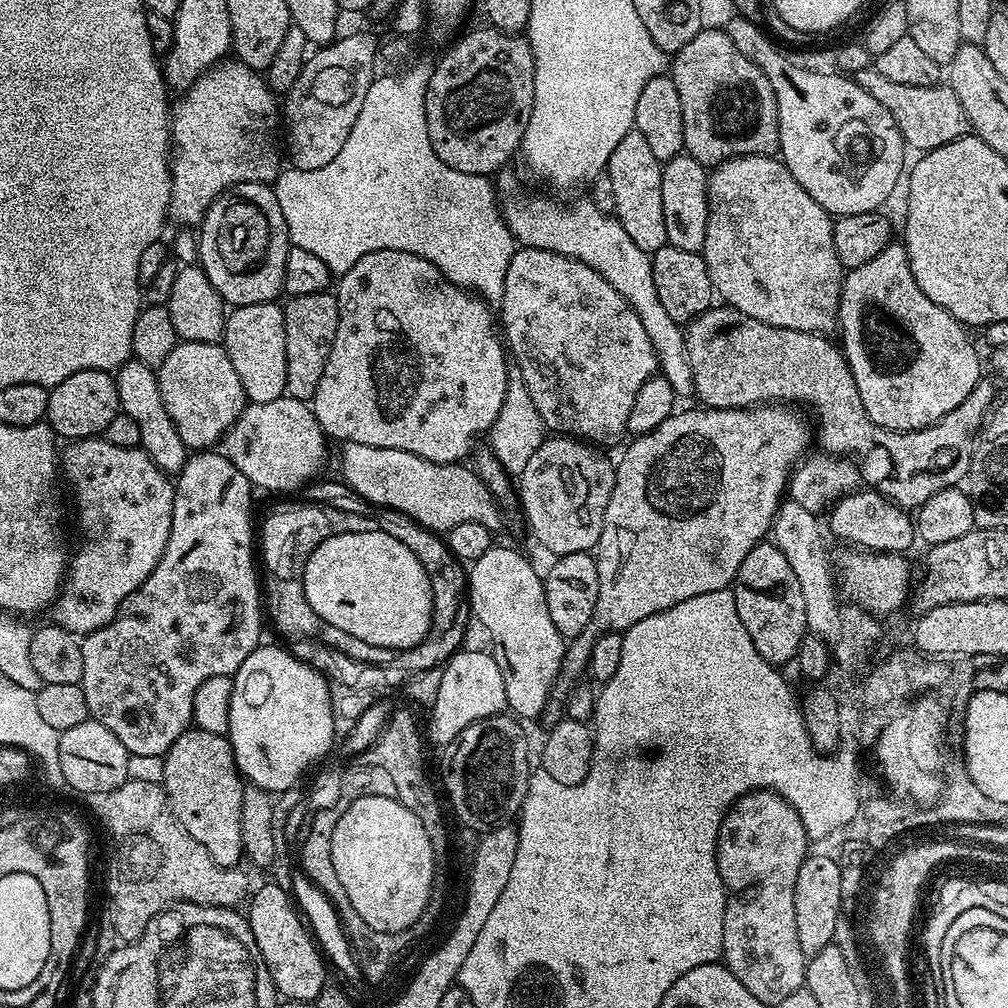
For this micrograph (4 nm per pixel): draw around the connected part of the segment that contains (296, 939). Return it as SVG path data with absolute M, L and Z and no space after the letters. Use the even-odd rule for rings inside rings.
M264 884L251 893L246 904L248 925L258 942L262 962L266 962L272 984L284 1000L315 1001L329 979L322 955L309 926L302 919L289 889L280 884Z

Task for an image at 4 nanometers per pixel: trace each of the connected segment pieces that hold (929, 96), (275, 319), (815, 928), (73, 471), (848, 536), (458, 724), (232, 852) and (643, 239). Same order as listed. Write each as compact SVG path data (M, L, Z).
M868 67L861 72L855 73L856 83L890 110L898 130L902 134L905 145L909 149L917 148L917 153L923 154L934 150L938 146L946 146L946 142L954 142L958 138L969 135L970 127L966 110L958 95L949 86L943 83L931 84L930 86L906 86L898 82L890 82L875 67Z
M279 303L233 307L224 321L222 343L238 373L238 382L242 382L244 395L251 403L274 402L285 395L286 326L284 309Z
M812 852L798 870L798 880L794 882L794 922L798 925L798 942L802 946L805 958L818 954L818 950L826 950L826 946L837 939L842 898L841 879L842 874L836 857L822 853Z
M91 436L85 440L73 440L67 447L62 452L62 476L68 479L72 496L76 499L80 528L84 531L84 545L77 556L75 553L71 557L60 595L54 601L54 620L61 628L87 634L113 620L124 599L134 594L134 590L138 590L142 582L150 578L154 566L158 566L170 538L176 490L169 473L154 466L152 459L139 446L114 446L100 436Z
M857 490L836 501L827 513L826 528L848 546L855 546L869 552L907 553L912 543L917 543L916 525L909 509L899 508L893 500L888 500L882 493L875 490Z
M457 650L443 665L443 670L438 698L430 708L432 717L428 720L428 728L426 724L427 739L432 739L439 746L446 746L458 738L466 726L482 718L499 716L506 708L504 675L493 656Z
M192 726L183 732L164 753L165 772L162 781L168 804L178 822L206 846L206 854L218 866L235 868L244 856L242 840L242 798L245 781L236 769L236 759L227 735L210 734Z
M630 131L618 146L614 146L614 154L610 154L606 177L612 187L612 204L614 215L620 221L622 230L630 234L634 246L646 253L654 253L668 243L666 238L666 222L662 218L662 161L654 158L646 138L638 131Z

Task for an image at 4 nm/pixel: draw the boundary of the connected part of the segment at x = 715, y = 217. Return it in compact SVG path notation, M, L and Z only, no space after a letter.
M739 156L733 160L727 160L715 165L708 177L708 221L706 222L706 242L702 249L702 255L706 262L706 270L710 274L710 282L715 295L720 296L725 305L736 308L742 314L750 318L758 318L758 322L766 322L770 326L782 326L790 330L802 330L803 332L818 332L832 334L837 331L838 317L840 315L840 295L844 285L846 269L842 262L838 262L838 254L834 250L834 234L832 233L833 217L790 174L790 170L784 161L771 156Z

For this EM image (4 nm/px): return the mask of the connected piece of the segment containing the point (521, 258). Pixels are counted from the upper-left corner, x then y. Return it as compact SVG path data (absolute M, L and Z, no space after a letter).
M517 247L514 258L510 258L510 266L506 269L506 286L498 302L498 320L502 325L502 339L507 351L514 361L514 366L520 372L521 378L526 382L526 390L530 390L530 398L534 398L534 410L538 410L545 429L556 434L563 434L565 437L579 438L595 446L612 444L620 435L628 432L630 406L634 406L634 398L638 398L638 390L642 390L642 386L651 376L657 375L656 351L650 342L650 334L646 334L646 326L642 326L642 318L638 318L630 302L618 290L614 290L614 286L610 286L610 282L606 282L606 278L602 278L598 270L586 266L586 262L566 258L550 250Z

